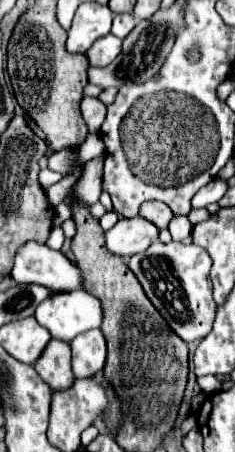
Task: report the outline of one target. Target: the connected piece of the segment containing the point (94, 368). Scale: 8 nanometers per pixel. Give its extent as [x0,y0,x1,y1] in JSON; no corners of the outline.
[71,329,105,377]

